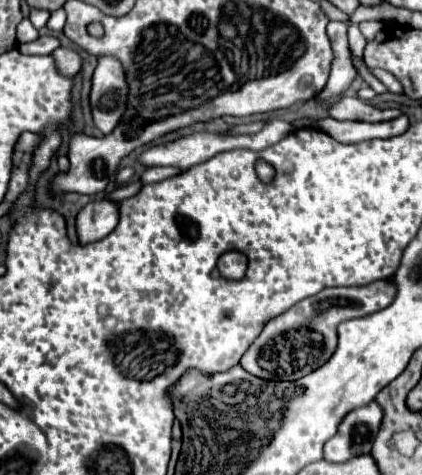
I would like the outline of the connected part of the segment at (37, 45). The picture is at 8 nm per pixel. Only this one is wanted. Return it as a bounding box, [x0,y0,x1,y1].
[18,36,59,55]

